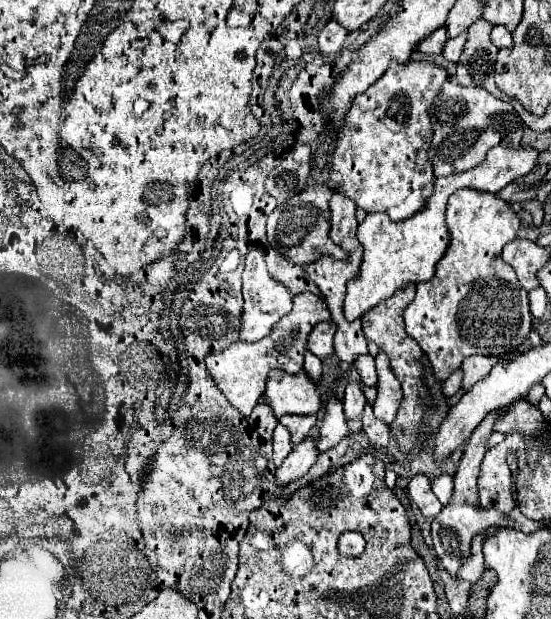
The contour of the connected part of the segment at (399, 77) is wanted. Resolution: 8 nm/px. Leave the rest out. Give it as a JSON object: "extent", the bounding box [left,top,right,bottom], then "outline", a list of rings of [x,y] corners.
{"extent":[330,60,450,222],"outline":[[[408,60],[404,64],[392,62],[388,70],[362,94],[352,100],[352,106],[340,126],[336,148],[330,154],[330,180],[336,192],[350,198],[364,212],[388,214],[392,222],[402,222],[420,212],[434,192],[434,172],[428,160],[432,142],[432,118],[428,110],[438,96],[442,84],[450,80],[446,68],[428,60]]]}

